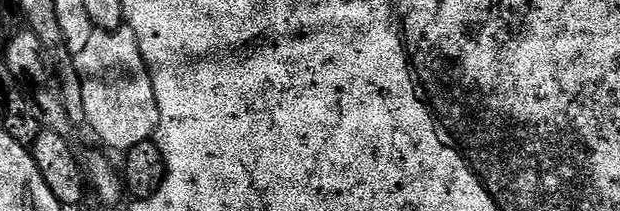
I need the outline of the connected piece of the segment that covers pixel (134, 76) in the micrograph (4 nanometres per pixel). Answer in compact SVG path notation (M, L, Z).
M108 27L103 31L93 31L90 43L75 54L74 60L77 73L81 79L83 102L86 107L87 128L92 128L112 149L127 151L149 140L155 134L160 122L158 103L154 99L152 76L148 74L148 65L140 50L134 31L127 27Z

